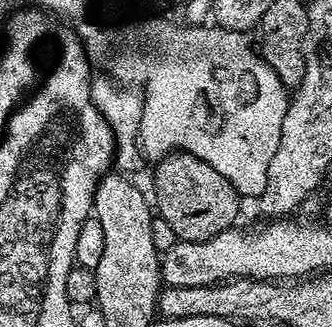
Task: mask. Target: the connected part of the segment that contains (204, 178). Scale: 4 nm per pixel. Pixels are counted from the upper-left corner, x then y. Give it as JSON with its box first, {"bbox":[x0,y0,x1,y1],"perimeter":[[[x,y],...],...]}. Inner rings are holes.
{"bbox":[152,151,239,242],"perimeter":[[[175,151],[163,155],[157,160],[155,167],[158,168],[154,171],[152,203],[156,208],[157,218],[168,221],[175,240],[206,242],[239,222],[239,193],[223,175],[212,169],[212,165],[186,154],[185,151]]]}

